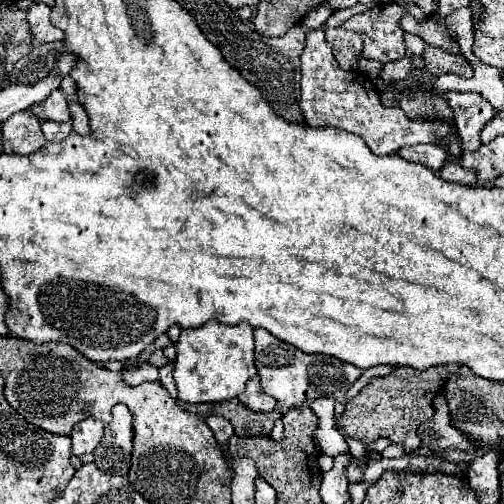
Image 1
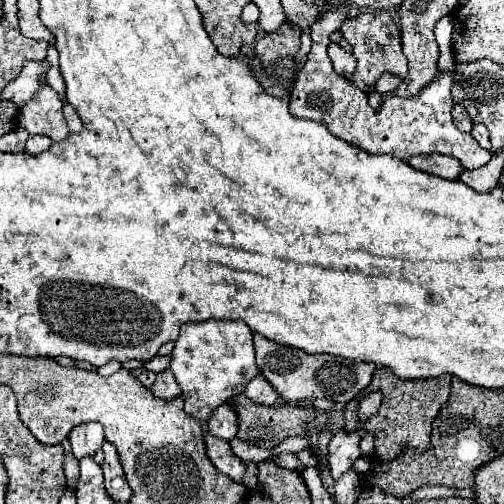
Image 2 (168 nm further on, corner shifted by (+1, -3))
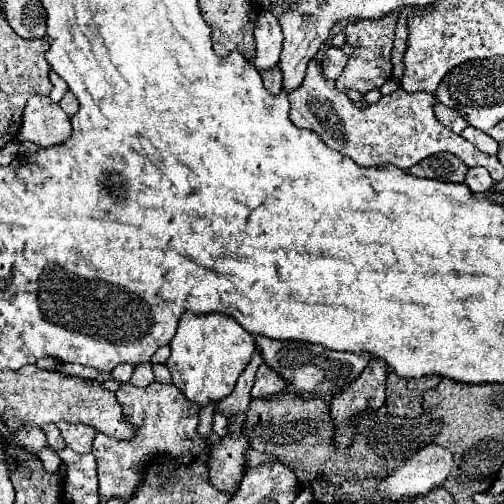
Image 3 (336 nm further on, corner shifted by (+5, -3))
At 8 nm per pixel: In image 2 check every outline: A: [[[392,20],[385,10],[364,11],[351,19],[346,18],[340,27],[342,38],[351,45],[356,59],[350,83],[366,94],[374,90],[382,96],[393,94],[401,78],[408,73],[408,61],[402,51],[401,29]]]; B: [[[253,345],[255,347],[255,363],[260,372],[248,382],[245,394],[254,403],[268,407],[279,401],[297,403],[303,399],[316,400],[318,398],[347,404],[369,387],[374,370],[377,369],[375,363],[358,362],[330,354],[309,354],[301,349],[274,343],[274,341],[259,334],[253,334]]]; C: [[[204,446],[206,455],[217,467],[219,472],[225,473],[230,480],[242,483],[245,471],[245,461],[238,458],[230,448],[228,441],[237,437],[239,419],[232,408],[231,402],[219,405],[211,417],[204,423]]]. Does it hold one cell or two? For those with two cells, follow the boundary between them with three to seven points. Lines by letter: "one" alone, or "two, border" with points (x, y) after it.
A: two, border (401, 77), (386, 72), (375, 83), (375, 89)
B: two, border (260, 371), (277, 392), (280, 400)
C: two, border (205, 429), (208, 429), (216, 436), (220, 436), (227, 442)

